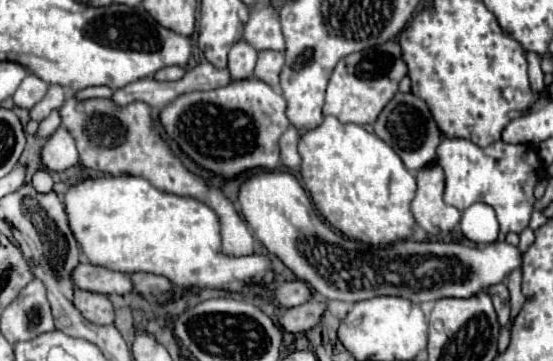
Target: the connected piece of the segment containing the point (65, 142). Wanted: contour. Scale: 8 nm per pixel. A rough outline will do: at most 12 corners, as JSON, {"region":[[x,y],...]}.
{"region":[[64,127],[44,145],[48,171],[78,163],[76,143]]}

